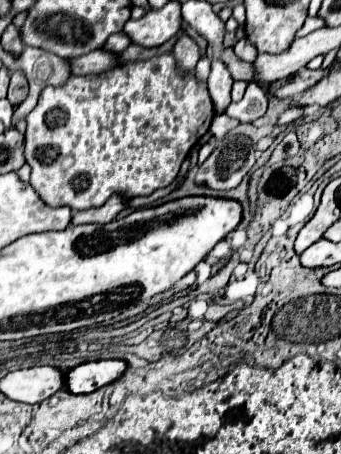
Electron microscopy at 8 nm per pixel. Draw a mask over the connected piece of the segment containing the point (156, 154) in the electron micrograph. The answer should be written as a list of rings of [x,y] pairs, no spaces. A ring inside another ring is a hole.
[[[164,53],[164,55],[156,55],[152,59],[146,61],[132,61],[132,63],[124,63],[118,67],[112,67],[106,73],[100,75],[86,75],[86,77],[70,77],[64,85],[60,87],[52,87],[48,85],[38,99],[38,105],[30,111],[30,115],[26,117],[28,121],[28,129],[26,129],[26,163],[32,167],[32,175],[30,175],[30,185],[34,187],[34,191],[46,201],[46,205],[52,207],[70,207],[72,211],[82,211],[82,209],[90,209],[90,207],[102,207],[112,195],[120,195],[126,201],[132,197],[144,197],[144,195],[152,195],[156,189],[168,187],[180,171],[182,161],[186,159],[186,155],[190,153],[190,149],[198,143],[198,139],[210,129],[214,117],[214,105],[210,101],[210,95],[206,93],[206,83],[196,79],[194,71],[182,71],[176,65],[176,59],[172,53]]]

